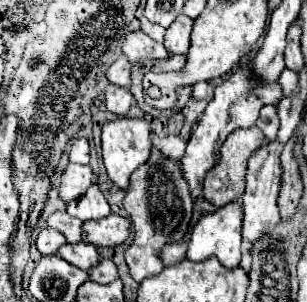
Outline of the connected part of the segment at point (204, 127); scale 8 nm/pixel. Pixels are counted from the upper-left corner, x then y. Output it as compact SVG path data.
M238 69L234 73L230 73L222 85L216 87L214 91L214 99L206 105L196 129L192 131L192 137L188 141L186 153L180 159L180 171L182 177L186 179L190 191L194 189L202 189L202 181L206 177L206 173L218 163L218 155L220 155L220 147L226 141L226 137L240 129L240 127L252 127L256 125L258 119L258 111L268 105L268 103L278 103L278 99L282 99L282 89L278 83L270 83L270 85L262 85L258 81L254 81L250 77L250 71L246 69Z

